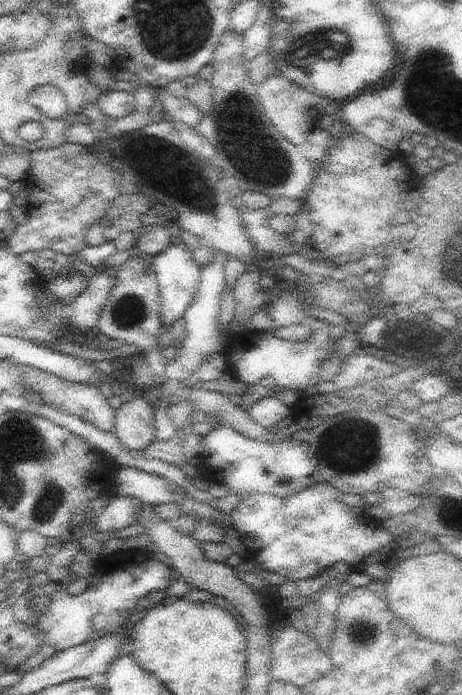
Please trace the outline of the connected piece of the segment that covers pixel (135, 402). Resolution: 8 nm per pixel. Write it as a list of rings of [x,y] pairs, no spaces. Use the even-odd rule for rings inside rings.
[[[141,393],[115,412],[114,434],[128,449],[144,451],[156,439],[155,406]]]

